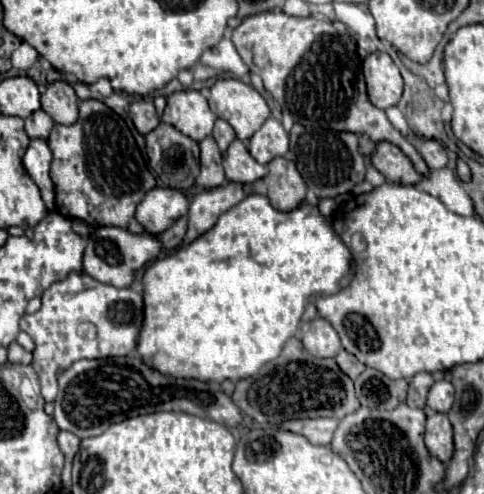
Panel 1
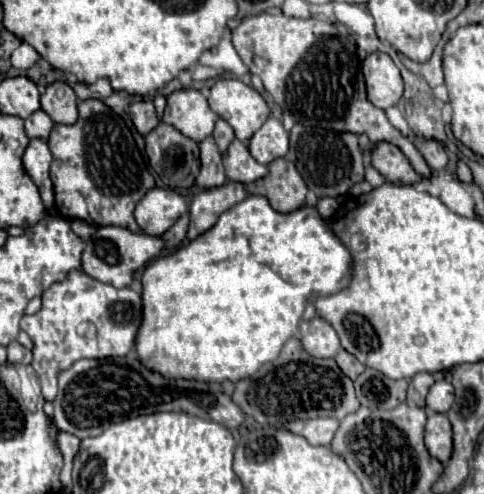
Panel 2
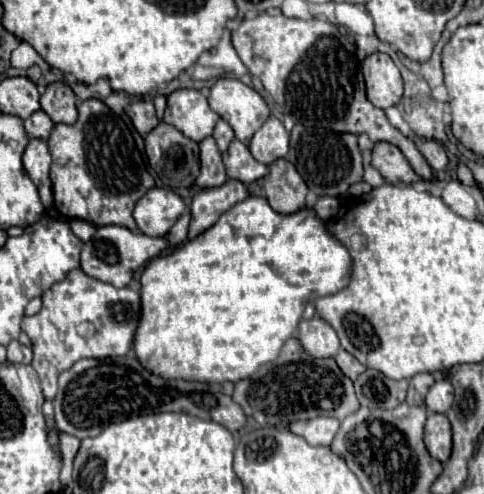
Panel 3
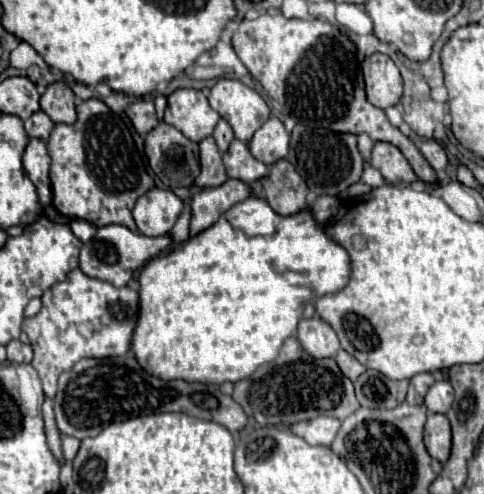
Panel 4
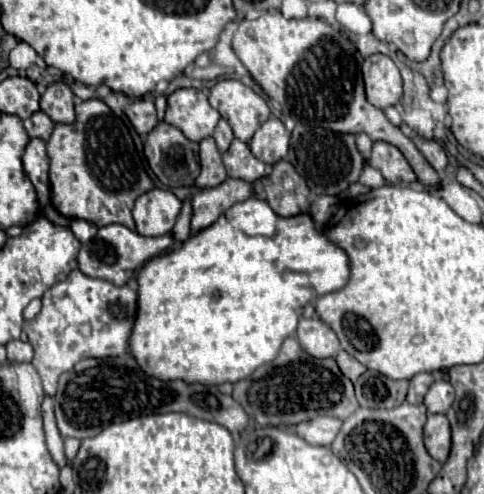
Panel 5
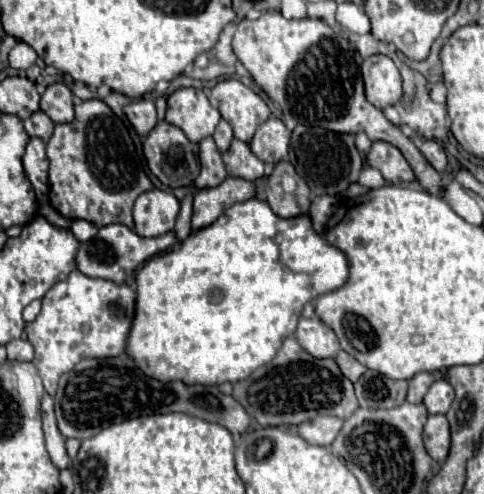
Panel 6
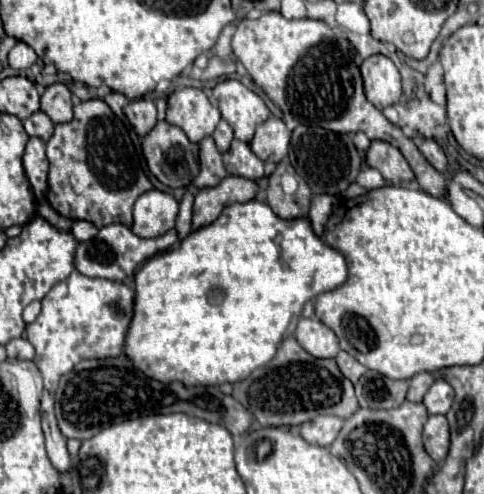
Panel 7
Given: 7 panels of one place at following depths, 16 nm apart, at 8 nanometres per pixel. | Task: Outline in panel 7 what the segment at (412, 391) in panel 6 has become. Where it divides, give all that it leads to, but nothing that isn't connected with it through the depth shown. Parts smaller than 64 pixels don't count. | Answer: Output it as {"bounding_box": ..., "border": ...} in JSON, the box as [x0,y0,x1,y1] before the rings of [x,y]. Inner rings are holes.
{"bounding_box":[408,372,434,402],"border":[[[422,372],[416,374],[414,378],[410,378],[410,390],[408,390],[408,400],[410,402],[422,402],[426,390],[432,386],[434,382],[434,374],[430,372]]]}

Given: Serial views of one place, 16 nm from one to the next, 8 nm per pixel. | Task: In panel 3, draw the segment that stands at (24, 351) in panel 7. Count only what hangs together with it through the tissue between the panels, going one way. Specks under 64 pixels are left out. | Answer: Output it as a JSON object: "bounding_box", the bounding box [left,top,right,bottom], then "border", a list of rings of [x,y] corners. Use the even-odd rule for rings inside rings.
{"bounding_box":[8,340,32,364],"border":[[[12,340],[8,344],[8,362],[12,362],[12,364],[30,364],[32,362],[32,350],[22,346],[18,340]]]}

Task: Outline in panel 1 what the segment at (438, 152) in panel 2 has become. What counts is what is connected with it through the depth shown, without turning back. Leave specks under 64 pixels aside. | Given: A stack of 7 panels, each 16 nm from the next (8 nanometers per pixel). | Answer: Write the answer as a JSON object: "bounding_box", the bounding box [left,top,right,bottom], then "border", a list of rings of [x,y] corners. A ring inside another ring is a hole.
{"bounding_box":[418,140,448,168],"border":[[[424,140],[424,144],[420,146],[418,152],[426,160],[428,168],[444,168],[448,162],[446,150],[438,140]]]}

